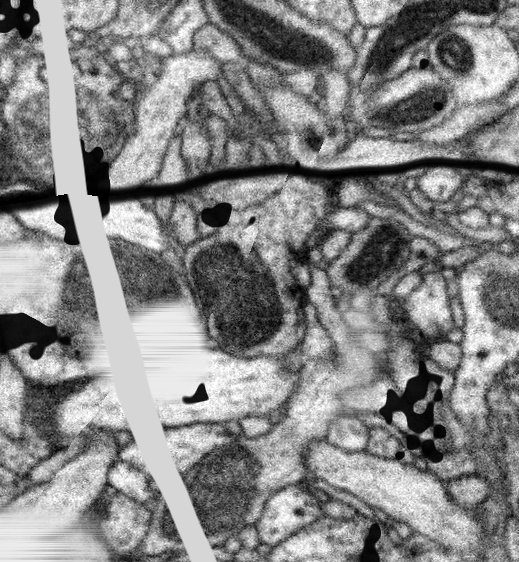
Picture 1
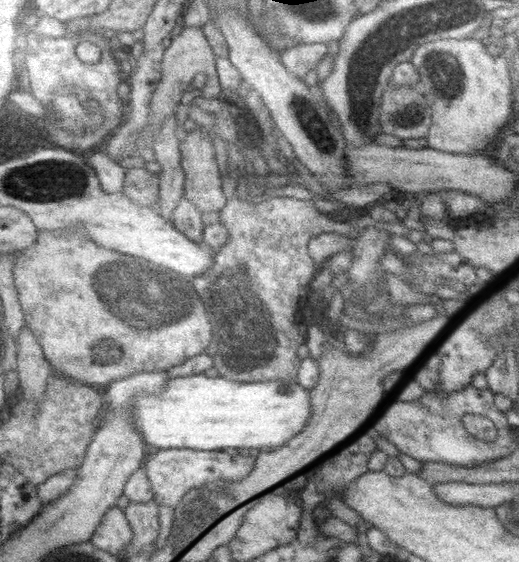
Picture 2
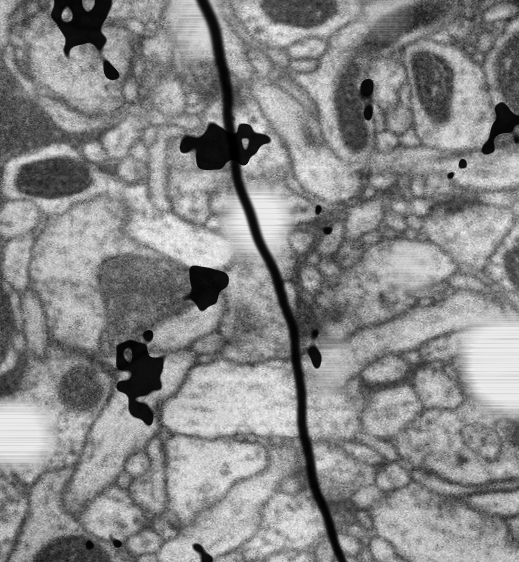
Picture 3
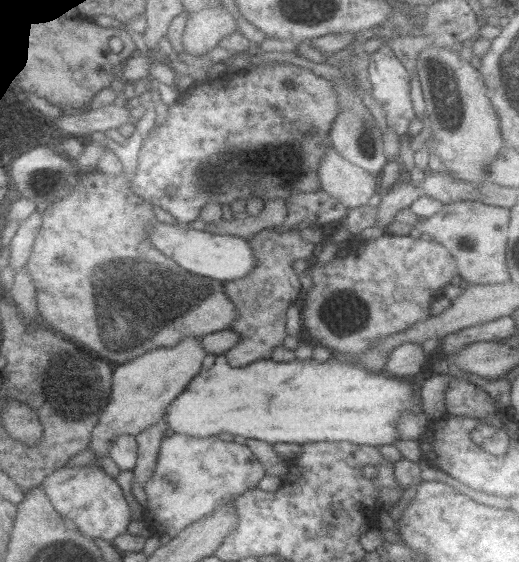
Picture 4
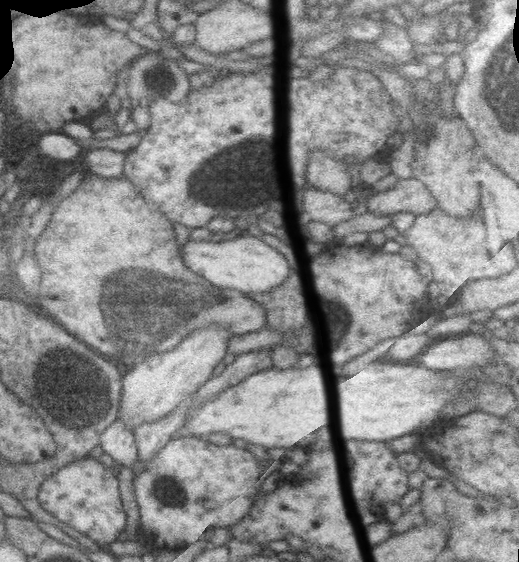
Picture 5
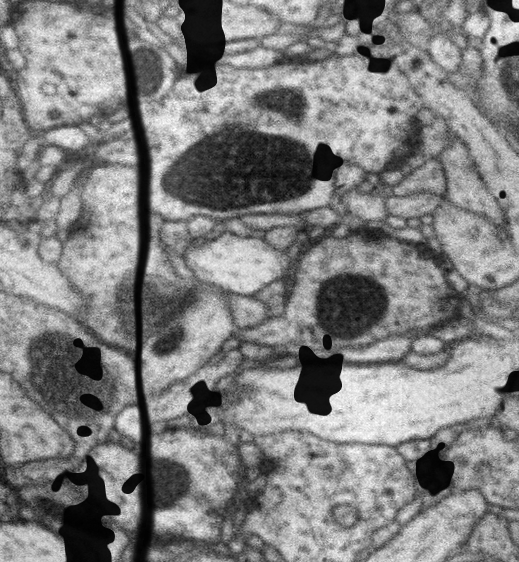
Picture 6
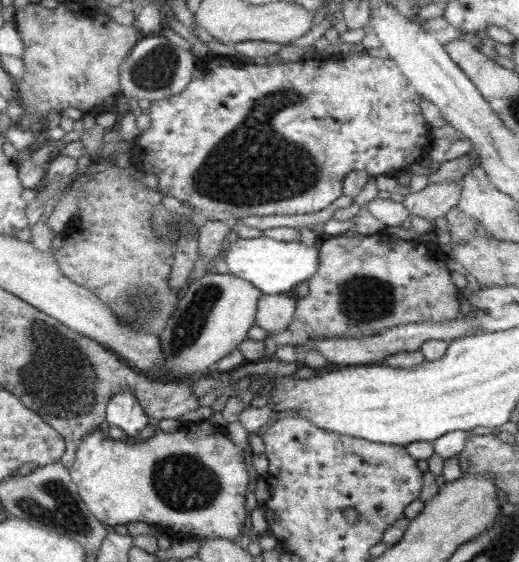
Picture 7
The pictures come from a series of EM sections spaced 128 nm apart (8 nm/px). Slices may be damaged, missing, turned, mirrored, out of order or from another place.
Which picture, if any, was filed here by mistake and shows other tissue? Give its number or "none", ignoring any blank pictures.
none

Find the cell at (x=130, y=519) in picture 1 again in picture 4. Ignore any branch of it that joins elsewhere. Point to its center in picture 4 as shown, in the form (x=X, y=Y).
(x=150, y=443)

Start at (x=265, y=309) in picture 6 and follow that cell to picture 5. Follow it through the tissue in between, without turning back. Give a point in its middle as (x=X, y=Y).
(x=114, y=279)

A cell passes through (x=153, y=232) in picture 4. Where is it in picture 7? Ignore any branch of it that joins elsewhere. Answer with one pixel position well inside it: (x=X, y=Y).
(x=276, y=268)

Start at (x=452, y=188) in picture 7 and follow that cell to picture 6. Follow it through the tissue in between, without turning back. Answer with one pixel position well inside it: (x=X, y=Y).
(x=413, y=206)

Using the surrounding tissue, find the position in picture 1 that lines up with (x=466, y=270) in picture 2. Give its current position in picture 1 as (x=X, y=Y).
(x=480, y=227)

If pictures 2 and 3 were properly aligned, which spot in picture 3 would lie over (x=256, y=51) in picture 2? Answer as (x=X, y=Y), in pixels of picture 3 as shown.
(x=238, y=50)

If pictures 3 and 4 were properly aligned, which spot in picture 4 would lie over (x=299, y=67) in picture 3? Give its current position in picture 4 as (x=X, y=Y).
(x=309, y=65)

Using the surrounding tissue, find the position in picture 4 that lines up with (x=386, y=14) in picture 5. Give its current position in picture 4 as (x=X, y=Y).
(x=413, y=1)

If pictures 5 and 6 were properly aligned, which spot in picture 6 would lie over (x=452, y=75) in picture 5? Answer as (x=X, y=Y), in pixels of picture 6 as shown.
(x=463, y=64)

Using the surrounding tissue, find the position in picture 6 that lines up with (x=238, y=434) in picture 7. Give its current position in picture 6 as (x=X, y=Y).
(x=227, y=434)

